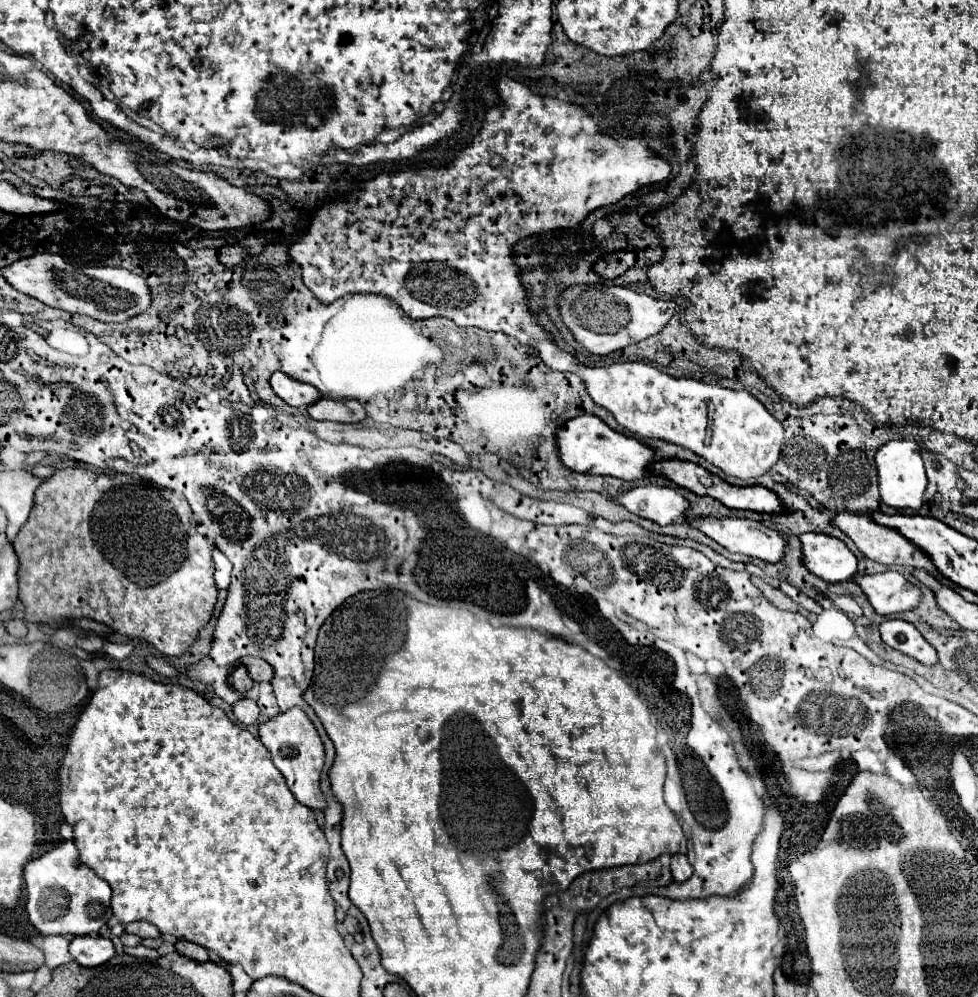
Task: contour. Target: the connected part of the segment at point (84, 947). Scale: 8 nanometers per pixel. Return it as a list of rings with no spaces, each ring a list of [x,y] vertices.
[[[89,935],[75,937],[69,945],[69,953],[83,967],[99,967],[115,955],[115,947],[109,939],[101,935]]]

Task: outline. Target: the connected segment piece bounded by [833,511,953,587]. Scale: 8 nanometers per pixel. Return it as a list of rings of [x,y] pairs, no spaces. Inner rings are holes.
[[[847,511],[839,513],[833,523],[855,541],[855,545],[859,547],[859,551],[863,555],[867,555],[869,559],[883,563],[883,565],[903,565],[903,567],[913,567],[913,569],[925,569],[927,573],[931,573],[935,579],[943,581],[943,585],[953,585],[945,575],[939,575],[939,571],[935,571],[935,565],[931,563],[931,559],[927,559],[927,555],[923,555],[923,551],[919,551],[919,547],[913,547],[913,543],[909,539],[903,539],[903,535],[899,535],[897,531],[891,531],[889,527],[879,527],[879,523],[875,523],[869,515],[851,515]]]

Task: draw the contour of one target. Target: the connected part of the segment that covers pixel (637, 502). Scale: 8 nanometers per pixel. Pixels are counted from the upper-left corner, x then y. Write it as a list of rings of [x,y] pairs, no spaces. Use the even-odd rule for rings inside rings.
[[[659,485],[635,487],[617,495],[617,501],[629,511],[659,525],[669,525],[681,517],[687,517],[687,511],[691,509],[691,503],[683,495],[679,495],[675,489]]]

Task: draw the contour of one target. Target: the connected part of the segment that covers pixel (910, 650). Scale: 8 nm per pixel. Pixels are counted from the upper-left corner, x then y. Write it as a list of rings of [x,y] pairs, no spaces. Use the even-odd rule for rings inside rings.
[[[901,619],[885,621],[879,625],[879,631],[889,647],[913,657],[925,667],[937,665],[937,651],[923,639],[923,635],[911,623]]]

